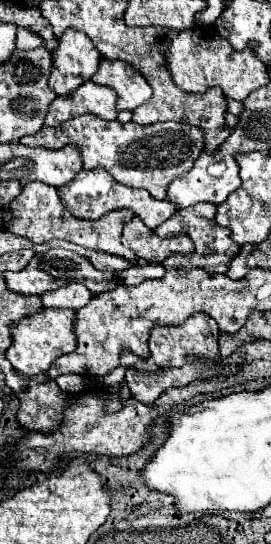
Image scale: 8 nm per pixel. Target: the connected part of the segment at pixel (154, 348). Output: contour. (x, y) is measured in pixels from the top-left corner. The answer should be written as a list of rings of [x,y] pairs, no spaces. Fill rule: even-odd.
[[[196,313],[190,317],[184,325],[180,327],[154,327],[148,347],[150,347],[150,357],[160,365],[160,367],[180,367],[186,363],[186,357],[196,357],[200,361],[220,361],[218,353],[218,335],[220,329],[216,321],[212,321],[204,313]]]

